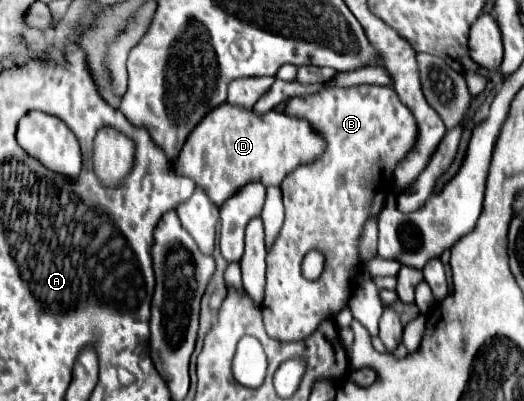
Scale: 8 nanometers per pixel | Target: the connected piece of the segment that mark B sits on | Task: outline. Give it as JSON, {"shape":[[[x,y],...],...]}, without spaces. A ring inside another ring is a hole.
{"shape":[[[360,84],[350,88],[330,88],[322,90],[314,96],[296,96],[286,102],[284,114],[290,118],[306,120],[316,132],[324,138],[326,148],[320,158],[316,158],[312,164],[302,164],[294,172],[290,172],[282,182],[282,198],[286,208],[286,220],[280,230],[280,236],[276,238],[276,244],[268,252],[266,264],[266,294],[262,300],[262,314],[264,314],[264,326],[270,338],[280,342],[292,342],[302,340],[310,336],[312,330],[318,328],[318,324],[326,316],[336,316],[344,300],[348,296],[350,280],[354,276],[354,270],[358,266],[356,256],[356,238],[360,236],[362,224],[378,214],[384,206],[388,186],[392,182],[392,170],[404,158],[416,138],[416,120],[412,112],[398,100],[392,86],[372,86],[372,84]],[[310,250],[318,250],[324,254],[324,272],[318,280],[306,280],[300,274],[300,262]]]}

